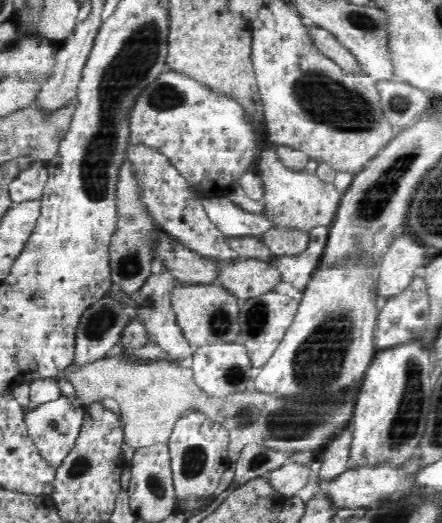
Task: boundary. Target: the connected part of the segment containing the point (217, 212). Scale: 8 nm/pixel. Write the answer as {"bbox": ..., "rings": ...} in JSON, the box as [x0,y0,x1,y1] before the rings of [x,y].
{"bbox":[202,196,270,238],"rings":[[[225,196],[205,199],[202,203],[207,217],[225,238],[261,237],[270,230],[270,223],[261,214],[250,214],[236,208]]]}

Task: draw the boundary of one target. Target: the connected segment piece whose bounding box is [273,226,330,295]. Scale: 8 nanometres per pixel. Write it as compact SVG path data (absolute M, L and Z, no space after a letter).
M320 226L314 232L310 232L309 237L311 243L306 254L298 258L288 258L288 256L280 258L280 255L273 257L274 266L282 272L290 291L296 295L306 291L314 272L322 267L322 256L328 246L330 229Z

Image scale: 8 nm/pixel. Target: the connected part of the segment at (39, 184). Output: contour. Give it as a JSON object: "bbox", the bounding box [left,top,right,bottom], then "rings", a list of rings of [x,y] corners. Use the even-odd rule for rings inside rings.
{"bbox":[9,161,50,203],"rings":[[[32,161],[9,184],[9,193],[14,203],[42,200],[50,171],[47,161]]]}

